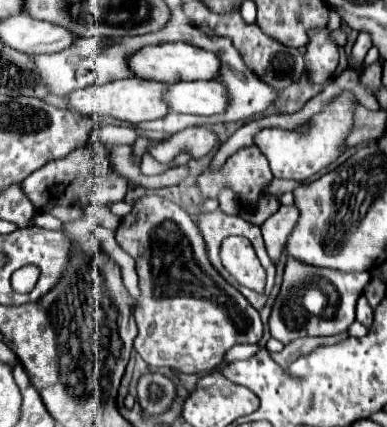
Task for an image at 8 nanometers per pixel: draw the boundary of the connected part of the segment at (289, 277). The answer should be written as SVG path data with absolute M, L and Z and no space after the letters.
M287 259L285 267L287 271L283 275L281 293L273 305L269 319L271 335L279 339L283 345L287 345L299 337L321 337L347 331L349 325L355 321L355 303L363 293L365 285L371 281L371 275L367 271L343 273L309 267L297 263L295 259Z

